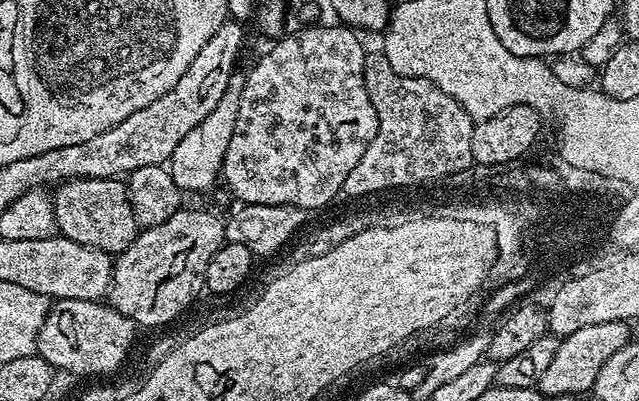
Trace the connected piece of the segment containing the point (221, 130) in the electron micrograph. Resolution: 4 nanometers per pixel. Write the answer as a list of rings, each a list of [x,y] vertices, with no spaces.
[[[234,70],[223,97],[219,97],[219,105],[215,105],[215,109],[211,109],[211,113],[207,113],[207,117],[203,117],[203,121],[199,121],[199,125],[195,125],[195,129],[191,129],[191,133],[187,133],[179,145],[175,145],[175,153],[167,168],[182,192],[209,191],[222,178],[221,166],[227,157],[227,145],[231,145],[231,133],[235,133],[235,117],[239,117],[245,77],[244,70]]]

